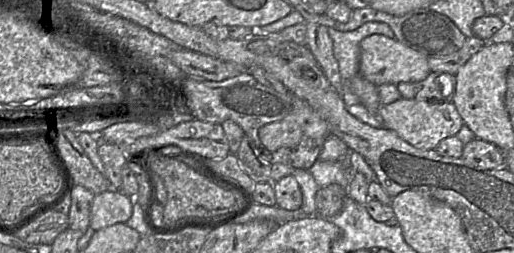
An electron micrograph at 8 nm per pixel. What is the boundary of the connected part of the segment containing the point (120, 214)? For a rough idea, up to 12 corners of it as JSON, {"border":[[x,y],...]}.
{"border":[[110,189],[95,195],[89,227],[126,223],[132,202]]}

